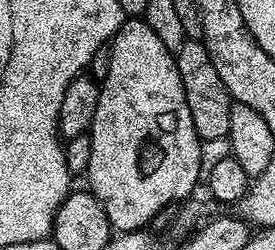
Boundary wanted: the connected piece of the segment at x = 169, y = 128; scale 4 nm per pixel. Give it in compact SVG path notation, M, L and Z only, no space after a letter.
M131 16L126 20L120 21L119 30L115 34L114 38L111 39L110 43L111 48L111 59L109 60L109 76L105 76L101 79L101 85L99 87L99 99L97 100L97 116L93 116L93 124L91 125L91 129L89 131L91 135L91 151L89 152L89 168L87 169L85 175L85 181L88 182L86 185L89 187L90 193L95 195L96 200L101 204L101 208L105 208L105 216L109 216L109 224L111 225L112 231L115 232L126 232L128 230L141 230L144 229L148 224L147 222L151 222L155 217L158 216L159 213L162 212L166 206L171 206L174 202L182 203L184 200L182 198L187 198L191 193L195 190L195 185L200 185L201 182L201 139L197 136L197 128L193 128L193 116L189 116L189 104L185 100L185 88L181 84L181 72L177 72L177 64L175 63L175 55L169 48L165 48L165 44L161 44L160 38L157 37L156 34L153 33L153 28L149 28L149 24L144 22L142 17L139 16Z

